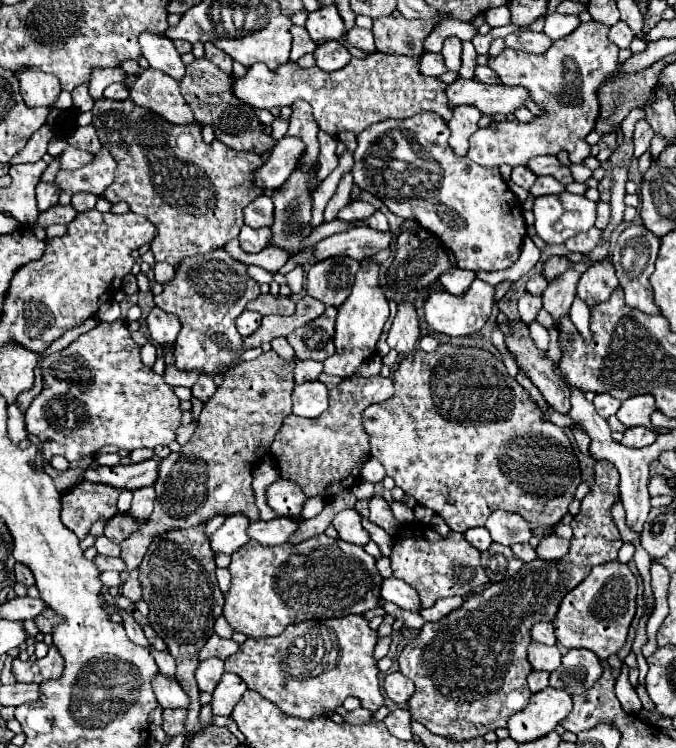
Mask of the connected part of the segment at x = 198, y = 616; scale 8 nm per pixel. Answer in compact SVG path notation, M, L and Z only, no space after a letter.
M205 524L189 530L173 530L161 538L155 538L141 562L139 580L143 584L143 598L149 604L151 628L161 636L169 648L169 654L177 662L175 678L187 692L189 710L185 720L185 732L199 732L199 688L195 682L195 668L199 664L197 654L213 634L215 620L223 614L223 594L215 578L215 556L209 550L209 538L203 534Z

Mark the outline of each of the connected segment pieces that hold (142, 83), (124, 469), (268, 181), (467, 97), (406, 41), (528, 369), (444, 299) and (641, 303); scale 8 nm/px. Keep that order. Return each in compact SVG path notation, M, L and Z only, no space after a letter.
M147 68L131 88L129 96L135 104L151 108L171 124L193 122L193 112L185 104L179 92L179 84L163 72Z
M145 460L139 464L95 466L95 468L85 468L83 480L133 492L143 486L151 486L157 480L157 466L159 464L155 460Z
M285 136L277 142L273 148L269 160L257 170L255 184L261 184L261 188L281 188L285 180L289 180L291 172L301 162L301 156L305 156L305 144L297 140L295 136Z
M457 78L445 88L445 94L449 96L449 106L475 106L487 116L507 116L513 114L519 106L529 100L529 92L525 88L511 88L505 84L489 86L477 80Z
M392 15L373 20L377 50L387 54L421 56L423 40L433 30L433 20L406 19Z
M509 320L507 324L499 324L499 330L503 332L505 336L505 346L507 350L515 356L517 360L517 366L529 376L529 380L537 386L537 390L543 394L545 402L559 414L569 414L569 388L567 384L553 372L553 360L547 358L547 352L545 350L539 350L535 346L535 342L531 340L529 336L529 326L523 322L523 320Z
M473 280L467 294L463 294L463 296L453 296L453 294L447 294L447 292L435 292L425 302L425 320L435 332L441 332L441 334L447 334L447 336L475 334L485 326L485 322L491 316L491 310L493 310L493 304L495 304L493 294L495 294L495 288L489 286L487 282L481 282L481 280Z
M627 226L619 234L611 254L611 262L617 270L617 278L619 278L619 286L623 288L625 302L631 308L637 308L645 314L659 314L659 308L653 302L653 288L649 284L649 276L653 274L657 252L659 252L659 238L653 236L653 232L649 232L645 226Z

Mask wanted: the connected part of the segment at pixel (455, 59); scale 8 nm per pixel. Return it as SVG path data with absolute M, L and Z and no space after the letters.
M447 38L441 50L441 56L445 60L445 66L449 72L459 72L459 60L461 60L461 40L459 38Z

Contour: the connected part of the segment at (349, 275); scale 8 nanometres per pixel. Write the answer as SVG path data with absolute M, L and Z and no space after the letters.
M347 256L315 262L307 274L307 294L325 306L341 306L355 282L359 262Z

